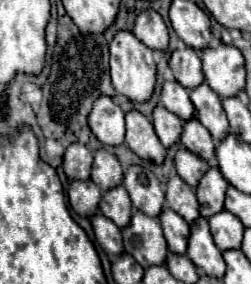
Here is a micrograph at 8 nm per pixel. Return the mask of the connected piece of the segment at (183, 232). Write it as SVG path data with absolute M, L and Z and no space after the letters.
M164 207L162 213L160 213L160 225L162 225L162 231L164 231L164 237L166 237L166 243L168 243L168 249L172 253L184 253L186 251L186 245L188 245L188 223L172 209Z

